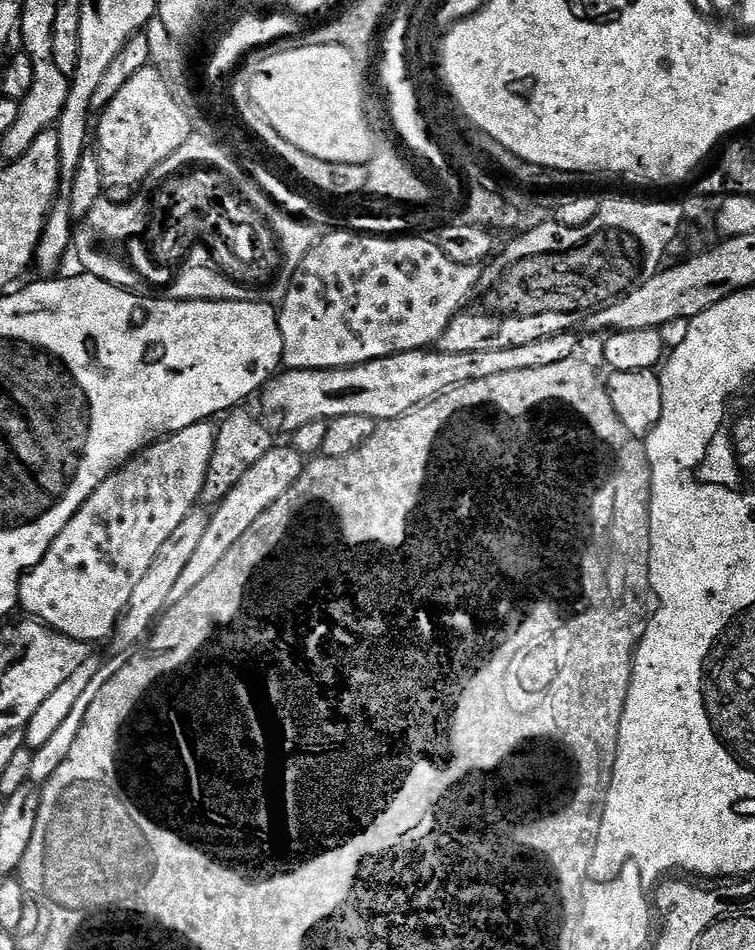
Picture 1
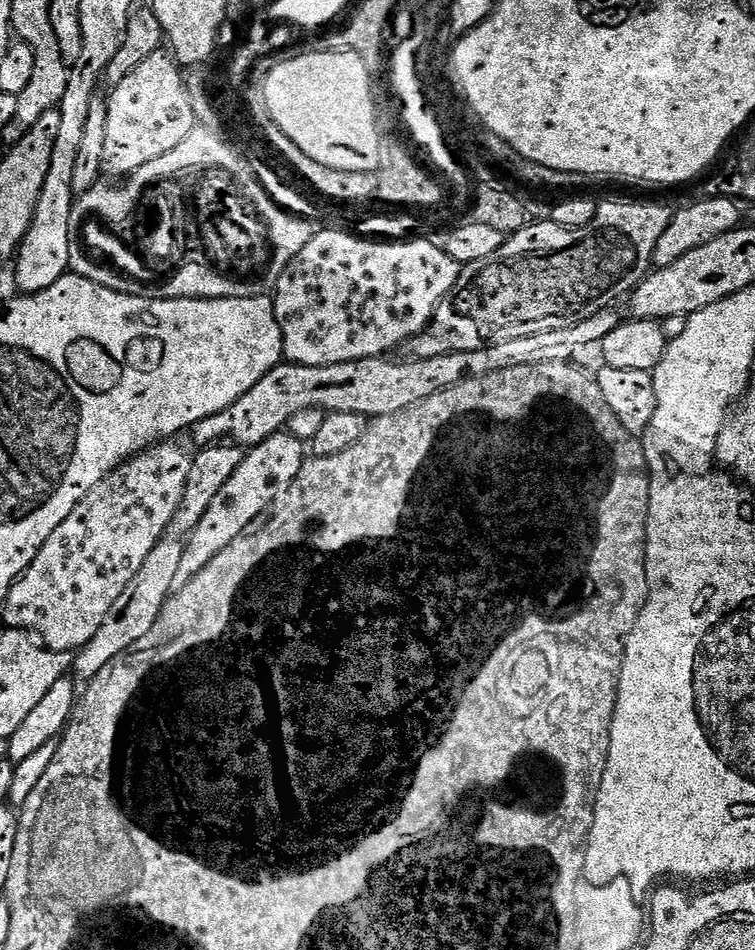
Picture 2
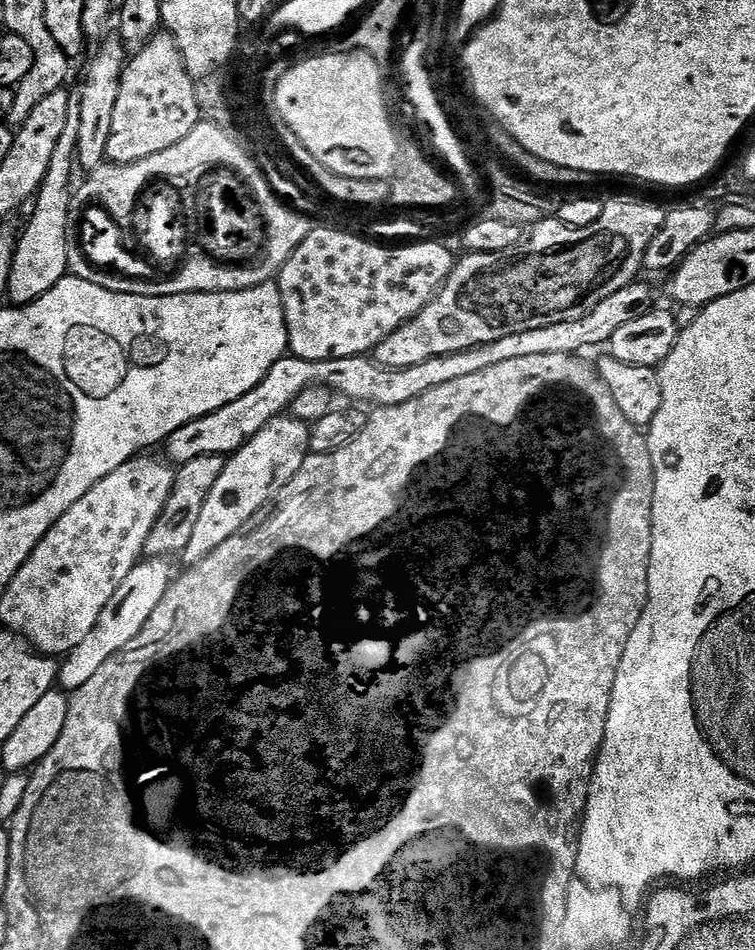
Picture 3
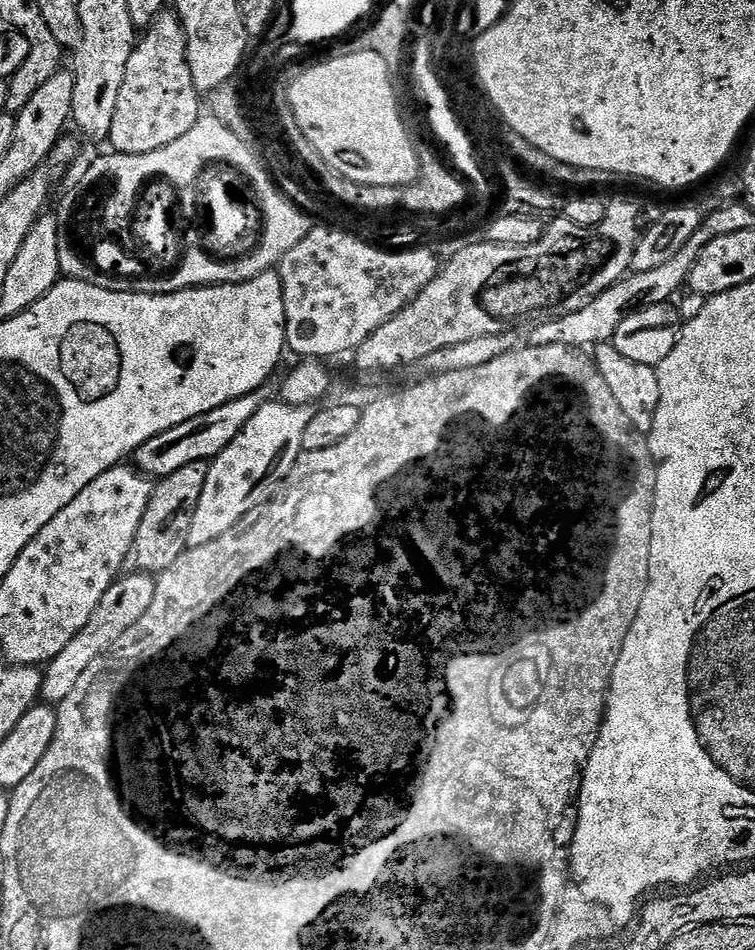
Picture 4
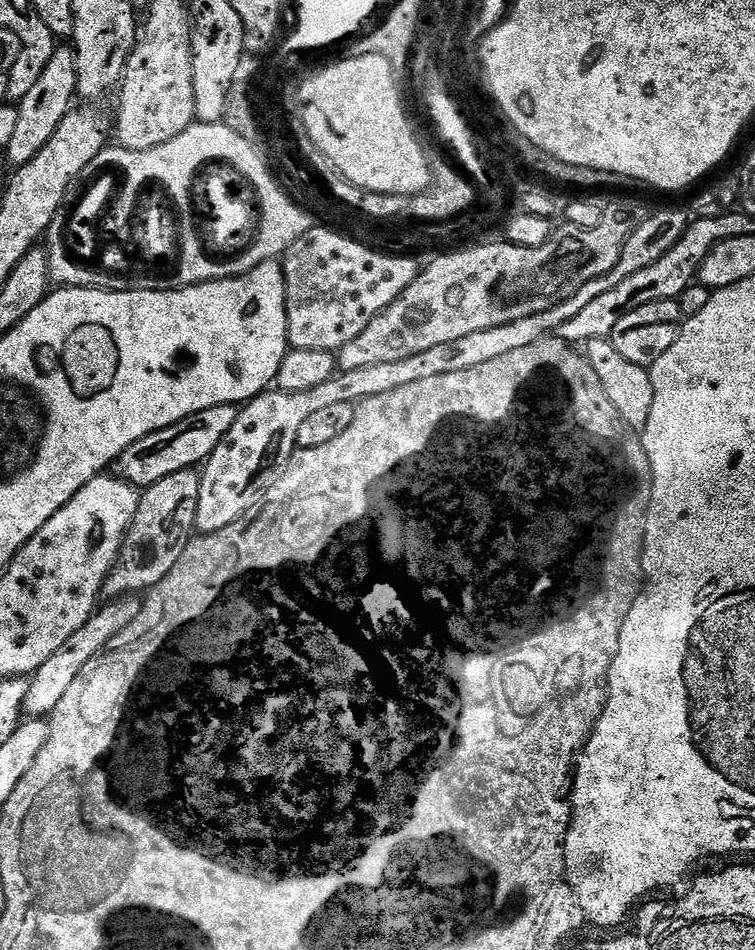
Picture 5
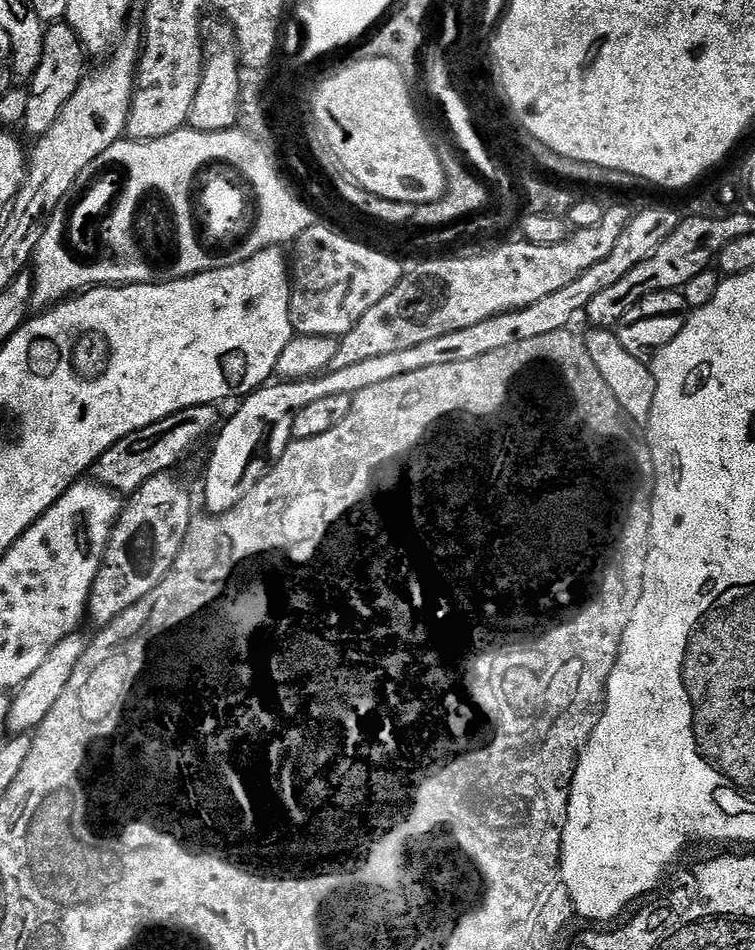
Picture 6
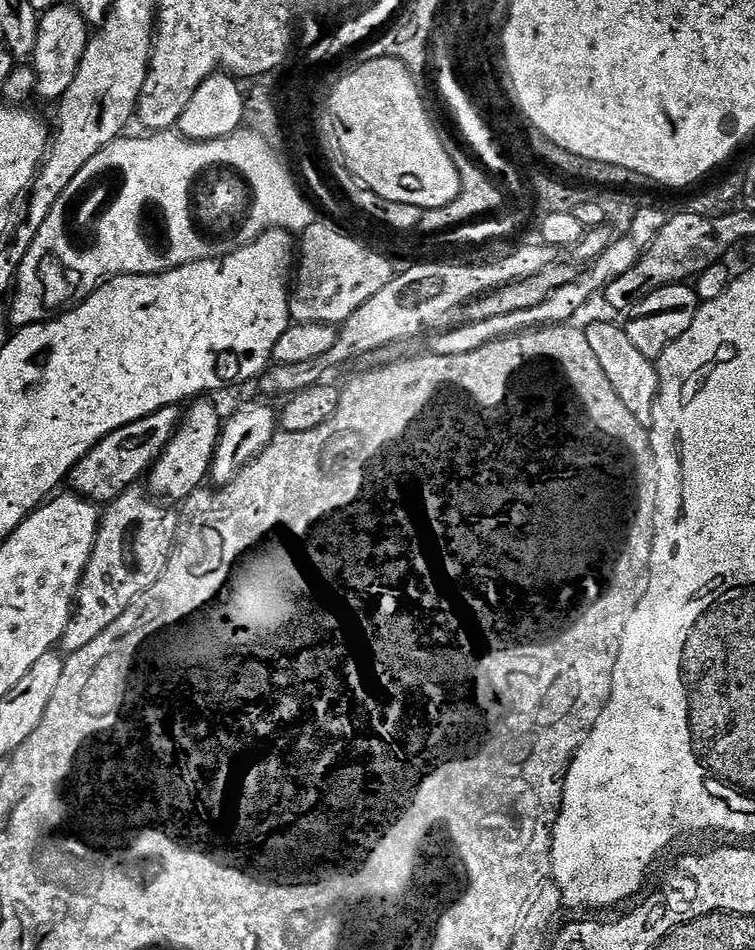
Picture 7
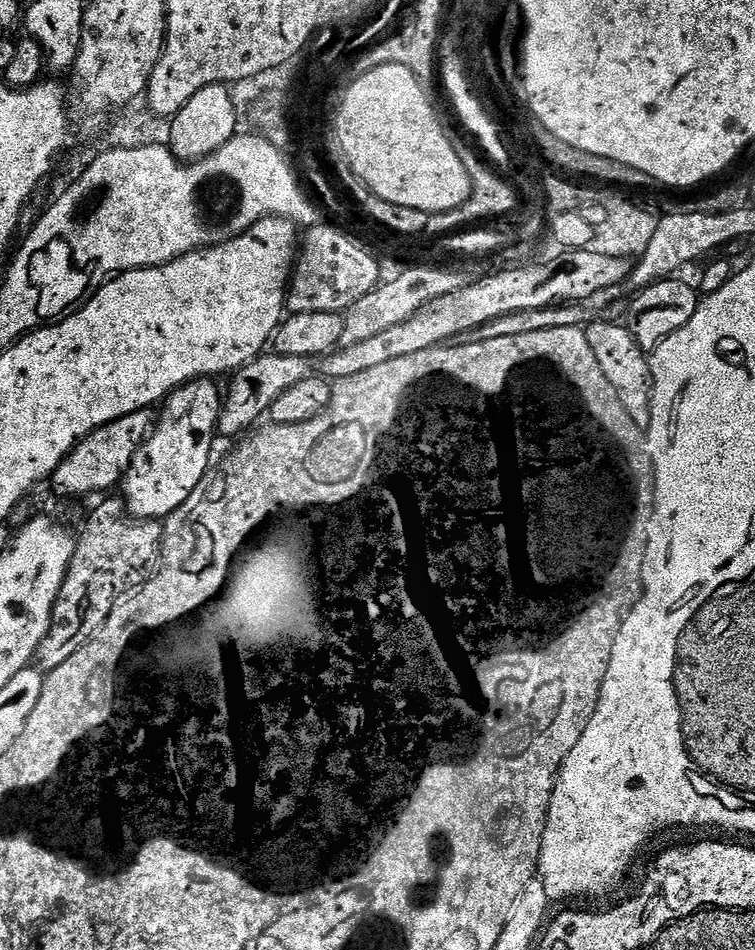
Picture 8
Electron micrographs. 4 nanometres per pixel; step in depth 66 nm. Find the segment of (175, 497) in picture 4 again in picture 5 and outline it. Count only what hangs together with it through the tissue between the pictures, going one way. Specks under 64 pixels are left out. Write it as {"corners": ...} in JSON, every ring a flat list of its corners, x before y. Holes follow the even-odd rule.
{"corners":[[196,468,178,470,178,474,170,474,170,478,162,478,162,482,143,489,138,514,134,514,134,522,123,533,120,556,104,583,105,597,147,593,170,574,172,565,182,558,184,547,193,539,199,489,200,472]]}

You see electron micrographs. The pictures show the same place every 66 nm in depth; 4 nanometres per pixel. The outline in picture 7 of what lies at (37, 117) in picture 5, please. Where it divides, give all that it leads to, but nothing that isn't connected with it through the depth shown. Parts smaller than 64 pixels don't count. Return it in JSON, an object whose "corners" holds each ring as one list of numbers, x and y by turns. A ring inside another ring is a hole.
{"corners":[[62,2,43,13,39,22,38,42,30,61,30,67,36,71,36,96,58,102,66,90,70,90,74,74,78,74,78,66,82,66,82,54,86,54,90,39,90,25,84,15,68,2]]}

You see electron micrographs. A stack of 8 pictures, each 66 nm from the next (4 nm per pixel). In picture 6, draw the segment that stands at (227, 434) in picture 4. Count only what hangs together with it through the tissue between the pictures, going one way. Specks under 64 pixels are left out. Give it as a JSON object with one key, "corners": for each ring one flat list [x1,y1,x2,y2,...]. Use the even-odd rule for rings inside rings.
{"corners":[[203,404,197,408,187,408,173,416,162,418,110,446,106,454,96,459,90,469,95,483,117,494,137,492,150,478,163,472,171,473,179,460,184,460,204,439,211,437,221,427,221,409,215,404]]}

